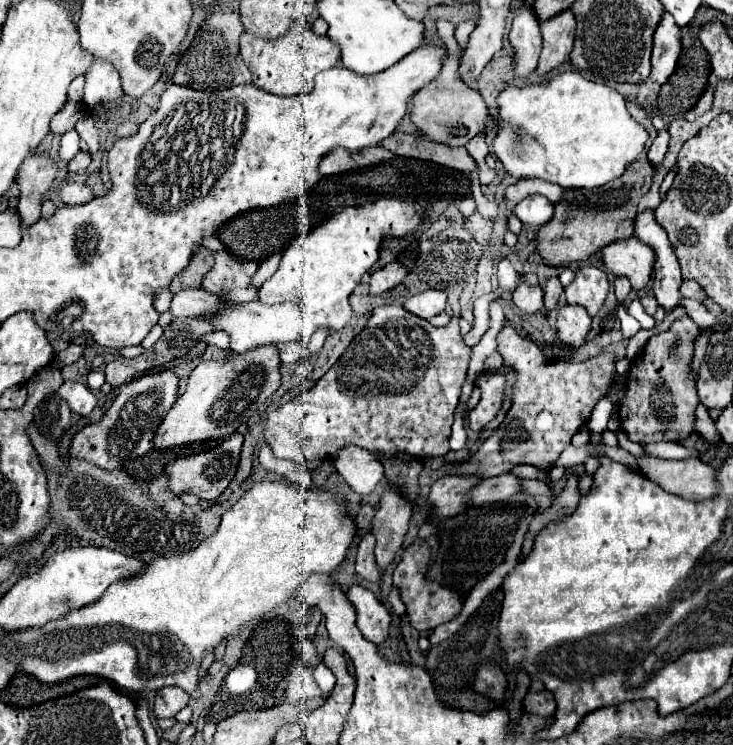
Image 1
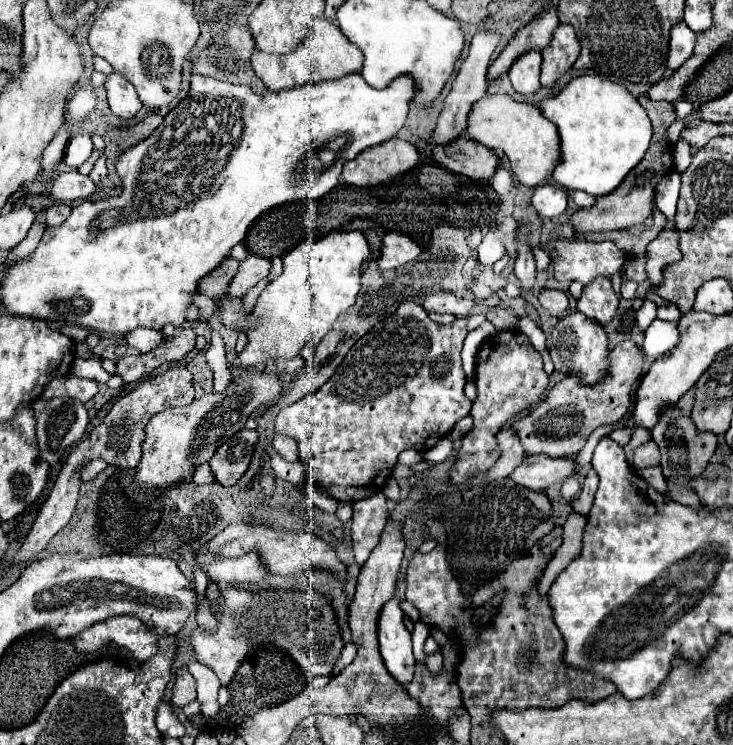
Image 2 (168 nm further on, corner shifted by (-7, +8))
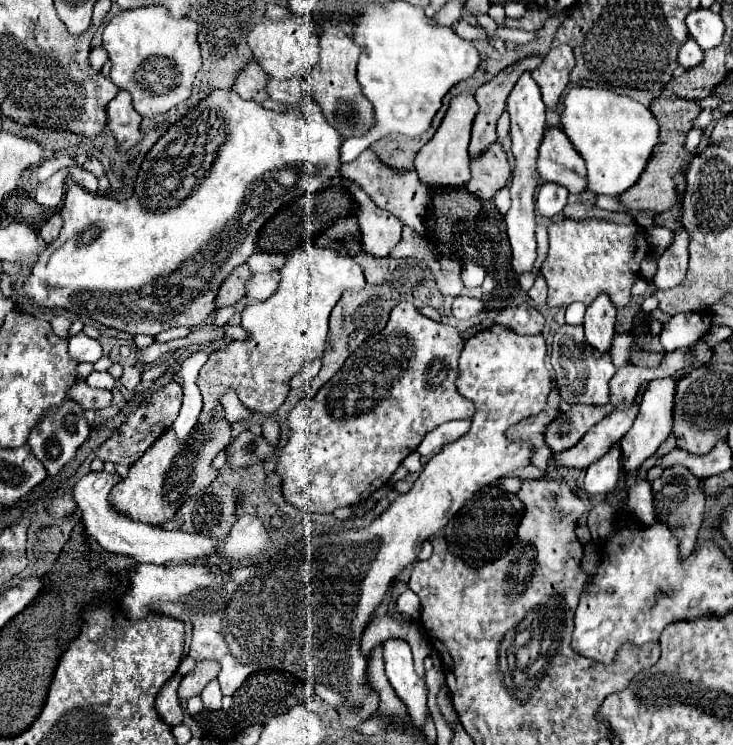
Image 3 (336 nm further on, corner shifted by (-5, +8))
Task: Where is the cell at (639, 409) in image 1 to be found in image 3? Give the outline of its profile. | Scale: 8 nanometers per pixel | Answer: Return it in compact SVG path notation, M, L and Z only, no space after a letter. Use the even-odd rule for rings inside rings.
M675 465L667 469L659 479L651 483L653 489L653 505L655 505L655 517L659 523L665 523L669 531L679 539L679 555L681 559L689 557L695 549L697 533L701 529L703 521L703 507L705 507L705 495L701 491L701 483L693 473L687 471L687 467Z

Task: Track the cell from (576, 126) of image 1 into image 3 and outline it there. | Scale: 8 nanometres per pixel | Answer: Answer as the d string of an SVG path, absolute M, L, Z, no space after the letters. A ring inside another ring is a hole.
M573 87L563 105L563 131L587 163L589 191L621 195L633 187L645 171L653 147L659 143L659 125L653 113L631 97L589 87Z

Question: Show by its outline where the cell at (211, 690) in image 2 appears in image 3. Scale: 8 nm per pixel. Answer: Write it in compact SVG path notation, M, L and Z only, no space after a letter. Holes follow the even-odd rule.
M213 679L203 691L201 691L201 699L205 709L221 709L221 689L219 689L219 681Z

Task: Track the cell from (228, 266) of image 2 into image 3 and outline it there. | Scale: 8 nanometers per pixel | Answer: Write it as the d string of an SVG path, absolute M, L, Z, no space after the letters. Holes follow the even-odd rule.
M247 263L239 265L237 269L233 269L233 273L225 279L225 283L219 289L217 295L217 307L227 307L227 305L235 305L237 301L241 301L247 295L247 283L253 277L251 269Z

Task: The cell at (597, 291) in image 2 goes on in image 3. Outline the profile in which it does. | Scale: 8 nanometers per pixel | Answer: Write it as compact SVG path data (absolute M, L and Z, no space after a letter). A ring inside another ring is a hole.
M603 293L587 307L585 313L585 339L587 343L605 353L611 349L611 339L613 339L613 331L615 331L615 309L613 303L609 301L609 297L605 297Z

